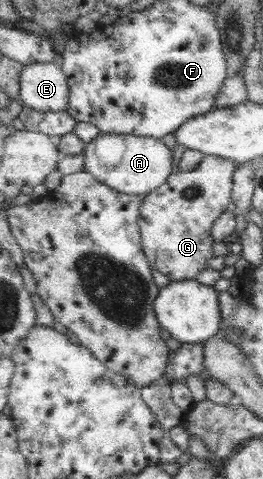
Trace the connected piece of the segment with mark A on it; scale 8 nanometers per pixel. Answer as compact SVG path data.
M101 133L93 142L87 144L86 151L83 154L86 156L85 171L123 194L146 196L165 186L174 174L174 152L162 140L150 136L120 134L114 138L110 133Z

